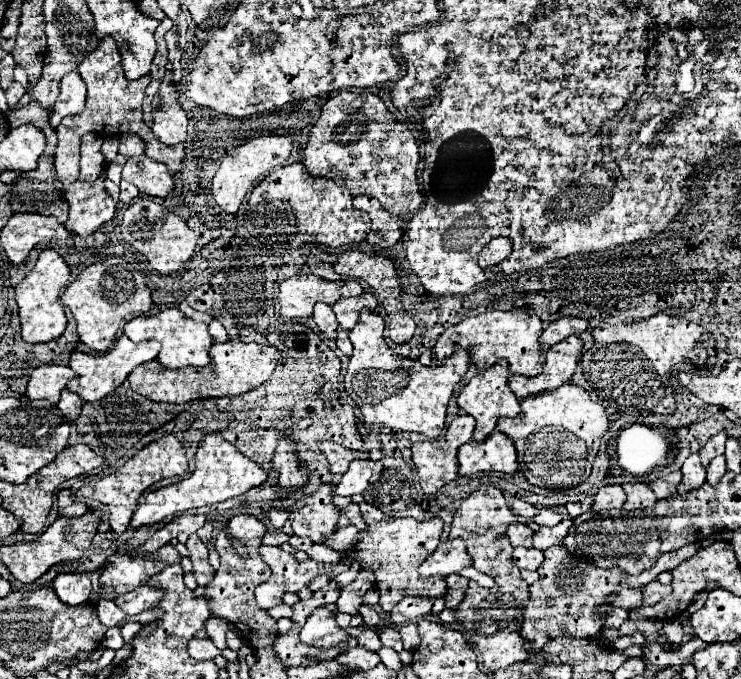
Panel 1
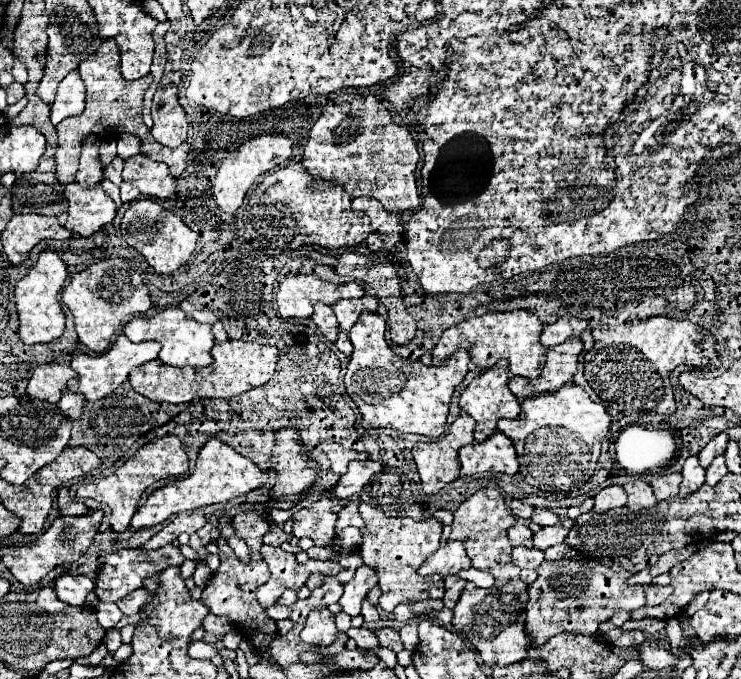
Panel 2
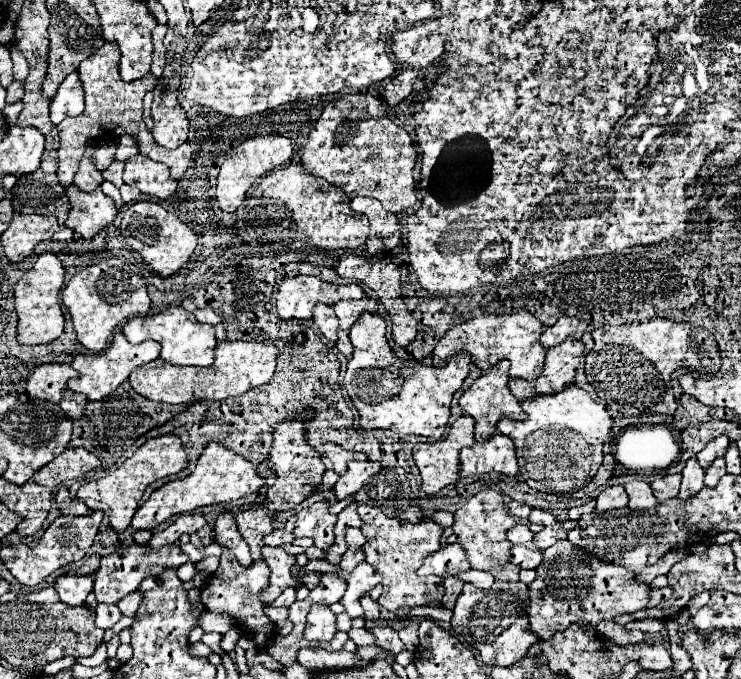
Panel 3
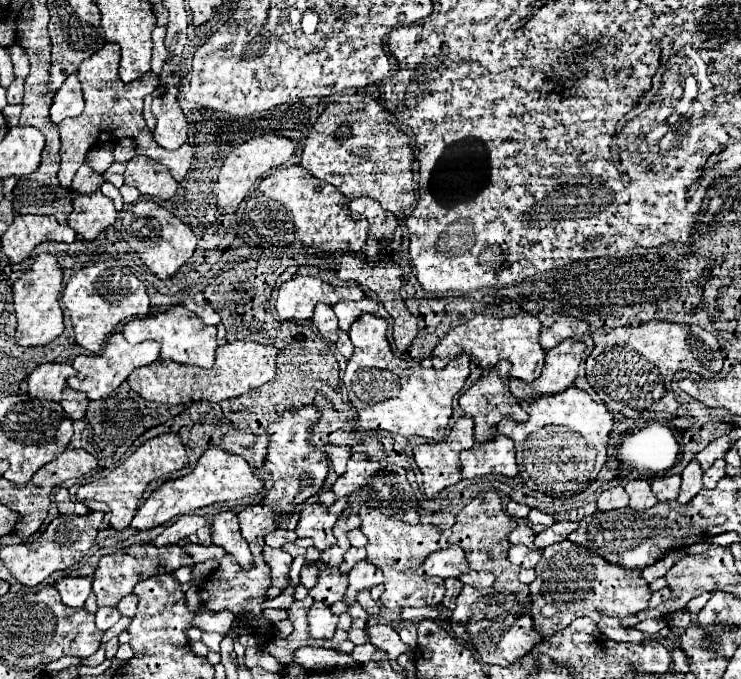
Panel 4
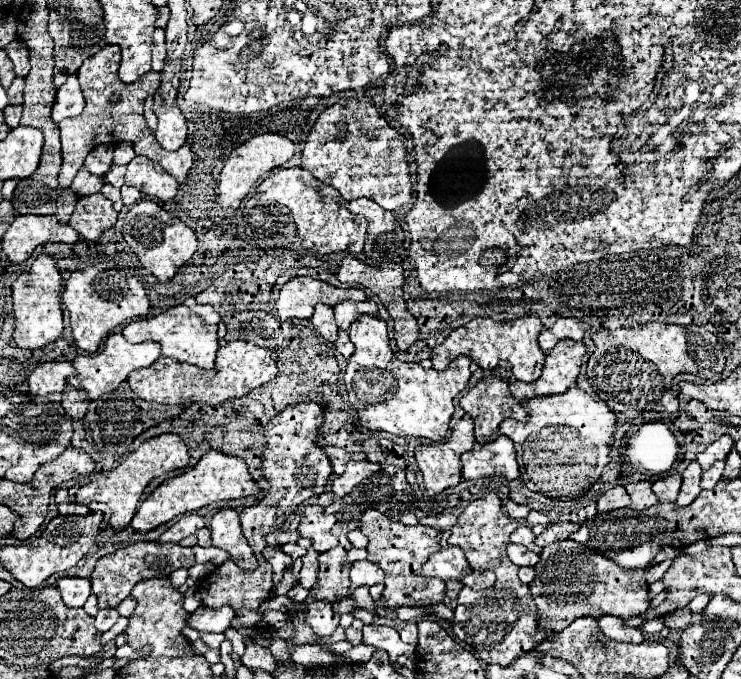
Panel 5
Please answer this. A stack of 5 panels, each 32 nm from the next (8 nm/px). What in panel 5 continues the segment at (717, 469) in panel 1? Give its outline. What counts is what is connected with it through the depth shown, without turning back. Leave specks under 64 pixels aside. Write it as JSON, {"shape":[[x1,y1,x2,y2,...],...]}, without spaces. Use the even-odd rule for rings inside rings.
{"shape":[[716,462,712,468,702,472,702,488,714,488,722,478,722,472,724,472,724,462]]}

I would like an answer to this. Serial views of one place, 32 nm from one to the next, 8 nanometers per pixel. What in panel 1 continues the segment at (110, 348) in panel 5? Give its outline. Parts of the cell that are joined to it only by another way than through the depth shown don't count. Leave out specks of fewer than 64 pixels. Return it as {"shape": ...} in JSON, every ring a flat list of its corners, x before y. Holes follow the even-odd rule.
{"shape":[[120,336,116,340,116,344,112,346,112,350,104,352,104,354,84,354,84,352,74,352,72,358,70,358,70,368,76,372,78,376,78,394,82,396,82,400,86,402,96,402,96,400,102,400,106,394,110,394,112,390,116,390,126,378,128,374,144,364,144,362,150,362,158,356,160,352,160,344,158,342,138,342,134,344,132,340,128,340,126,336]]}

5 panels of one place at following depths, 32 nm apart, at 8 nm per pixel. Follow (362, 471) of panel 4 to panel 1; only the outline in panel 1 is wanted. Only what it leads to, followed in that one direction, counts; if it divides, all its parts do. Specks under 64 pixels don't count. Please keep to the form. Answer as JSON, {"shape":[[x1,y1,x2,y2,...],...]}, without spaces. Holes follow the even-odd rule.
{"shape":[[352,460,348,472,342,476,340,484,334,486,334,494,338,496,354,496,362,494,368,486,372,474,382,472,382,464,374,460]]}

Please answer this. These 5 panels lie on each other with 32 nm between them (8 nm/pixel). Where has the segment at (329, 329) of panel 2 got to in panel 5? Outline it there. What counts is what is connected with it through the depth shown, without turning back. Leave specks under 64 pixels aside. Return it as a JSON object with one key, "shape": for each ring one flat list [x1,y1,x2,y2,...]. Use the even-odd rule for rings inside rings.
{"shape":[[316,304,316,310,314,310,314,316,310,318,310,322,322,334,322,338,326,338,328,342,336,342,338,326,334,322,334,310,330,306]]}

